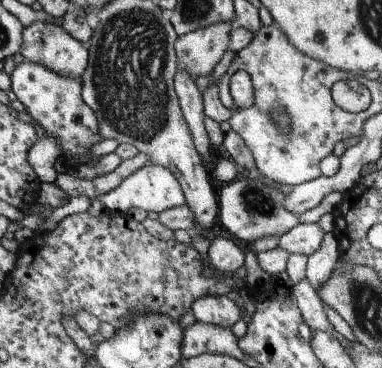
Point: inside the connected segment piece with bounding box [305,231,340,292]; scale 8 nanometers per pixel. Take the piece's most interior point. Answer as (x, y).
(320, 263)

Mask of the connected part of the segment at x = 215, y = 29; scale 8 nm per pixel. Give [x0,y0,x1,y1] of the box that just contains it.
[175,22,235,76]

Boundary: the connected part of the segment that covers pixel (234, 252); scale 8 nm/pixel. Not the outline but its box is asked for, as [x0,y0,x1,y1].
[207,236,245,275]

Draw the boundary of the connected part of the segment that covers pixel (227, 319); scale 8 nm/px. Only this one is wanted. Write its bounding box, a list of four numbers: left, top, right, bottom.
[191,295,244,327]

